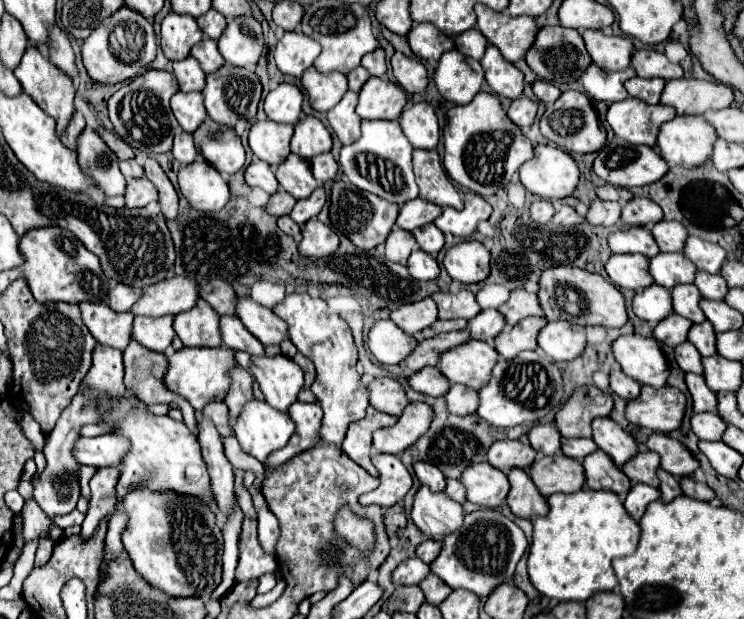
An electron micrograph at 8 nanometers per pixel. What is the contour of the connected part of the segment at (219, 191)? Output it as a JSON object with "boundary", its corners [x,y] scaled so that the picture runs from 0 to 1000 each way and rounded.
{"boundary":[[[272,252],[242,271],[239,300],[253,330],[269,342],[290,342],[304,333],[309,320],[306,297],[298,291],[288,268],[272,258]]]}

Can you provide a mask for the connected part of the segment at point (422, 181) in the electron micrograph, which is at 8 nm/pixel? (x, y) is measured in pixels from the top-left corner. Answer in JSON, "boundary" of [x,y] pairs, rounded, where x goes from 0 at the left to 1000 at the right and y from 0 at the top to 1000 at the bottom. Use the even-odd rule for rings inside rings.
{"boundary":[[[556,242],[556,281],[565,304],[565,320],[589,330],[621,339],[621,320],[610,304],[605,284],[599,281],[591,252],[586,242]]]}

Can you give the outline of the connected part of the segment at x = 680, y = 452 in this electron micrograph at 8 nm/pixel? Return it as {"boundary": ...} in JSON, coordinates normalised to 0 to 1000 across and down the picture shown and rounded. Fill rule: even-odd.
{"boundary":[[[874,701],[868,724],[887,733],[887,753],[903,769],[927,769],[938,756],[938,743],[927,733],[927,727],[898,701]]]}

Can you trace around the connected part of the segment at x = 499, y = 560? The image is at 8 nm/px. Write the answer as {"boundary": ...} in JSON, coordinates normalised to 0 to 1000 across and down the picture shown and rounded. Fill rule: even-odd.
{"boundary":[[[648,821],[642,827],[626,830],[621,853],[616,853],[594,872],[594,889],[589,901],[578,911],[578,921],[610,953],[624,950],[642,963],[656,963],[669,943],[688,940],[691,918],[702,901],[707,882],[710,876],[704,859],[688,840],[683,840],[661,821]]]}

